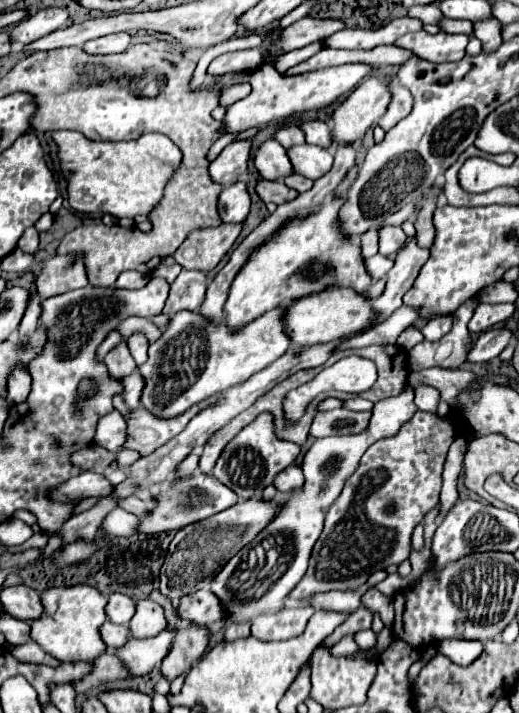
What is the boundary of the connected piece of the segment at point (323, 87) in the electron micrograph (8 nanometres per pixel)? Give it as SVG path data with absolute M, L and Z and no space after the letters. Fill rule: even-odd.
M347 63L347 65L327 67L327 69L319 69L313 73L305 73L305 75L287 79L287 77L279 77L279 73L273 65L259 67L255 71L255 75L249 77L253 91L245 99L239 99L237 103L233 103L227 109L227 117L225 117L227 127L225 129L227 129L227 133L229 131L245 131L245 129L255 127L255 125L267 125L271 121L287 119L289 115L295 115L295 113L329 107L335 99L353 91L365 77L369 77L375 71L377 69L373 65Z

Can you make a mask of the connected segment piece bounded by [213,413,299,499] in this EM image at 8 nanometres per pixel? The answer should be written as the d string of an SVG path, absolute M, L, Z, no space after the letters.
M263 413L251 425L243 427L237 433L237 437L223 449L213 469L213 475L231 491L235 491L241 499L249 499L253 495L261 495L263 489L273 483L275 475L281 473L285 467L289 467L297 455L299 447L291 441L279 441L273 431L271 415Z

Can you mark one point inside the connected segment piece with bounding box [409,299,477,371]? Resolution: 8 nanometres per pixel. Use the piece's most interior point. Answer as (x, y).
(451, 351)

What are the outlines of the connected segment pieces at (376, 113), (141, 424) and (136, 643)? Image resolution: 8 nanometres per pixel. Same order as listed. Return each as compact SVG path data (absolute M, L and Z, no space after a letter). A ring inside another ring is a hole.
M387 77L365 79L333 113L333 139L337 143L355 143L365 131L385 115L391 103Z
M215 397L205 399L203 403L197 403L195 407L191 407L191 411L185 411L175 419L159 419L159 417L153 417L147 409L131 409L131 415L127 417L129 435L127 435L125 447L135 449L141 455L149 455L151 451L167 443L167 439L173 439L175 435L179 435L179 431L183 431L183 427L187 427L187 423L191 421L191 415L207 407L207 403L215 403Z
M165 629L151 639L129 637L129 641L121 649L115 649L115 653L121 657L121 661L129 667L131 673L147 675L153 667L161 665L167 651L171 649L173 637L175 629Z

